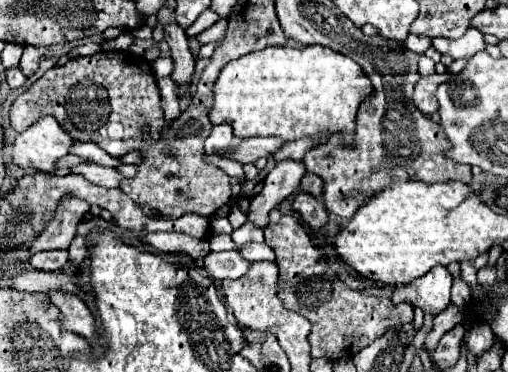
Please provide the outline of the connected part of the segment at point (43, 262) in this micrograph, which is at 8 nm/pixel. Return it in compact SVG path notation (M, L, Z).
M42 251L30 257L30 265L42 271L58 271L68 263L68 251Z

